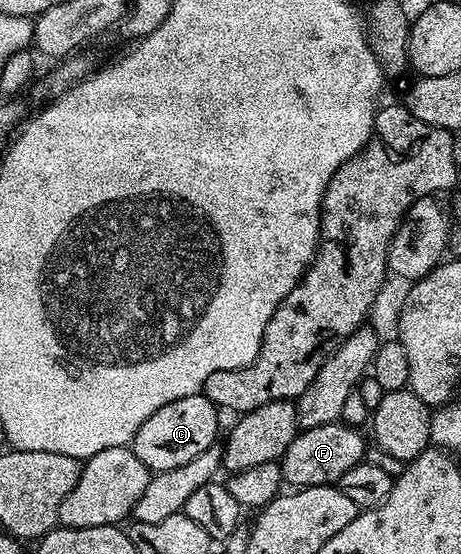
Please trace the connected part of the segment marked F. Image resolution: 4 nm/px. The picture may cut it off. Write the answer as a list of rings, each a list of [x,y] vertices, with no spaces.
[[[343,421],[301,430],[294,437],[294,441],[290,441],[290,449],[286,449],[286,453],[278,461],[285,484],[292,489],[339,484],[342,473],[354,469],[354,465],[365,462],[364,439],[360,434],[357,428]]]

